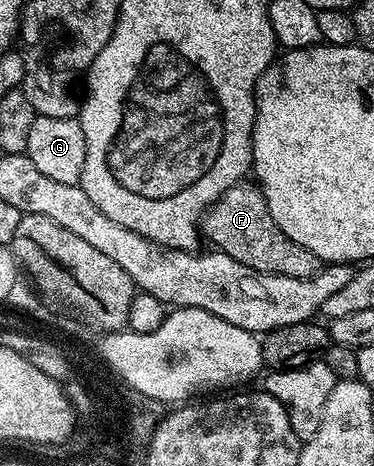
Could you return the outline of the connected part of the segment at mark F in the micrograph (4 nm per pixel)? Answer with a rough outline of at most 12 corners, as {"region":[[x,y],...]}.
{"region":[[241,181],[204,212],[213,248],[255,271],[315,279],[322,261]]}

